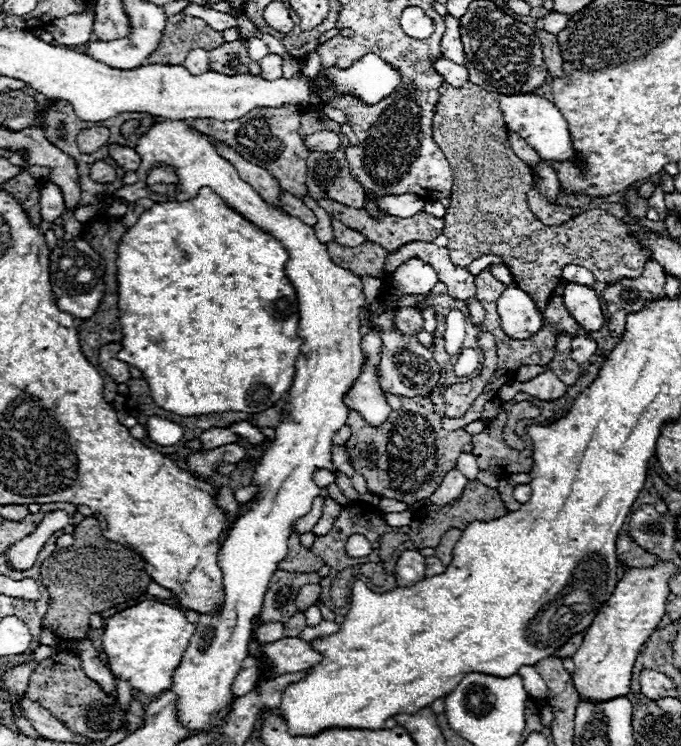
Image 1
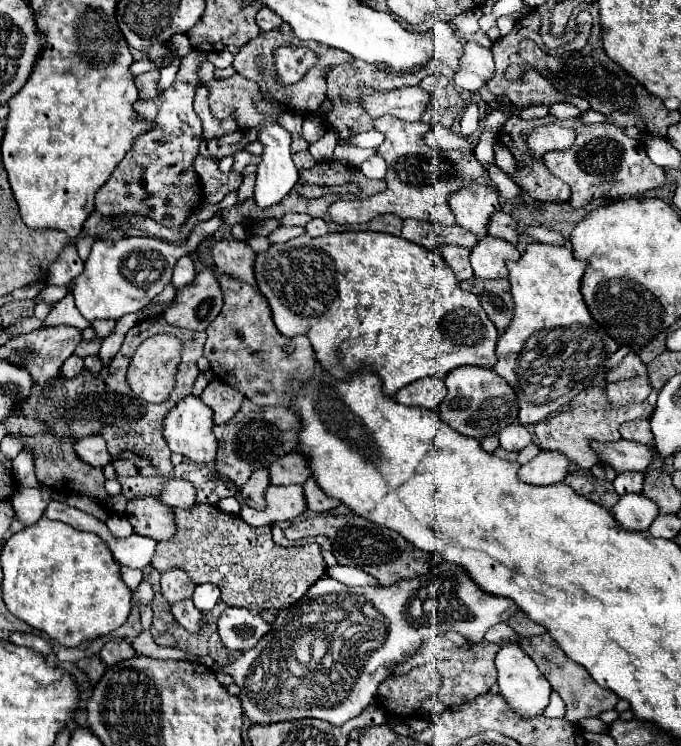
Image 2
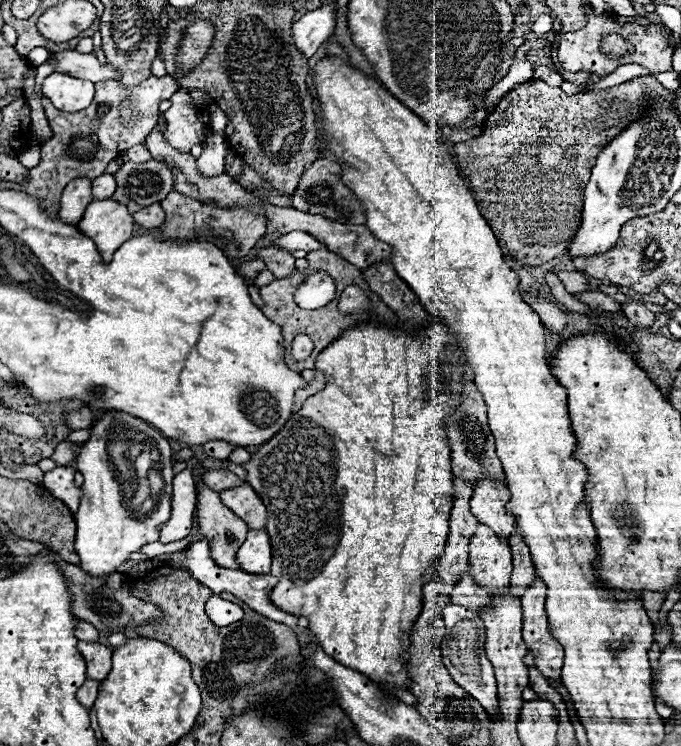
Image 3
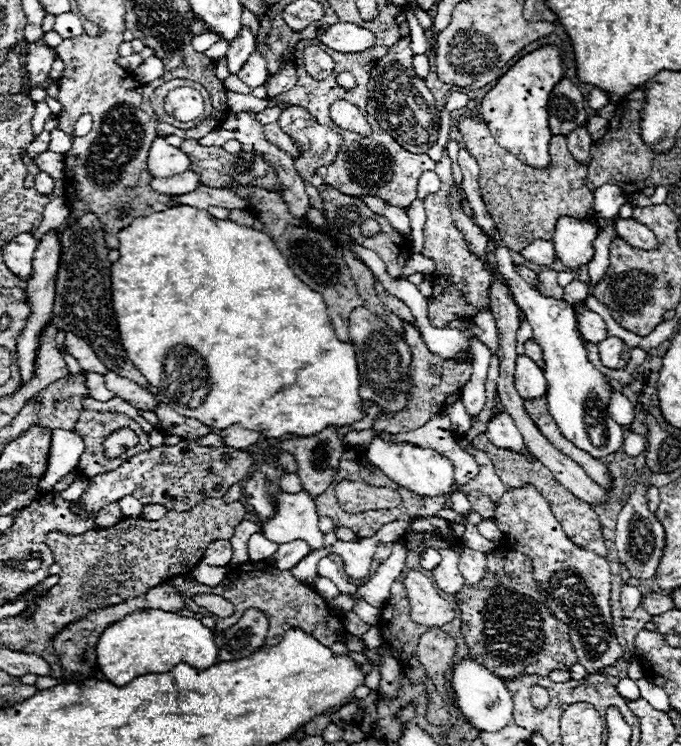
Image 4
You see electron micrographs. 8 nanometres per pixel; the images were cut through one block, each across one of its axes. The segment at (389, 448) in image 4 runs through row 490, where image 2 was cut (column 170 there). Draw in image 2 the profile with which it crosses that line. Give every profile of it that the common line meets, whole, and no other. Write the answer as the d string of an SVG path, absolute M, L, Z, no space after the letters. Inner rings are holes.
M186 396L168 412L164 420L164 438L172 452L182 454L196 464L210 464L216 458L216 450L218 450L218 440L212 434L212 426L214 426L212 410L200 398Z

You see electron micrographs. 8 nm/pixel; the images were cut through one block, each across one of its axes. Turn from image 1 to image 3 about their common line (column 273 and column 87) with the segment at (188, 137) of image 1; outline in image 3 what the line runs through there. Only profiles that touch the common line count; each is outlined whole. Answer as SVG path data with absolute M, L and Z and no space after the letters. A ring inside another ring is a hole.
M106 198L106 200L92 200L82 216L82 220L78 222L78 228L82 234L90 236L96 244L98 244L98 250L102 252L102 258L104 260L110 260L110 256L114 254L114 248L118 248L118 244L122 244L122 240L128 240L134 232L134 220L132 220L132 214L128 212L128 208L112 198ZM104 412L98 418L98 424L90 426L90 438L80 446L76 466L78 472L84 476L84 496L80 508L74 512L78 524L74 540L74 548L80 558L78 566L92 578L108 580L112 574L116 574L118 566L130 560L130 554L138 552L144 544L156 542L160 538L160 526L172 514L172 450L168 440L148 422L126 416L122 412Z

